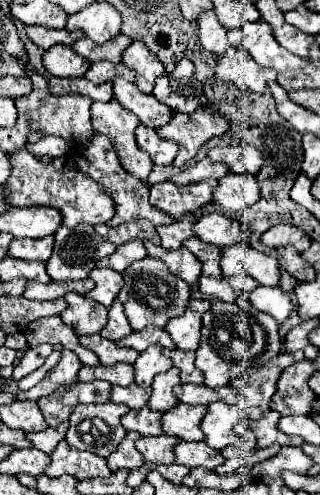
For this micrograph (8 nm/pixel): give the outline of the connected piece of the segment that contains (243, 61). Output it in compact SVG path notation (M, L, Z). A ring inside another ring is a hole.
M228 47L224 55L216 55L216 77L222 81L234 81L240 87L246 87L256 93L264 93L270 81L276 81L272 69L256 65L248 51L240 47Z

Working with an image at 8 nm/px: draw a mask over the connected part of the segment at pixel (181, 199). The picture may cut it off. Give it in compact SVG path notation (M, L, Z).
M208 179L192 185L174 185L172 181L162 181L150 187L150 203L174 219L182 219L186 213L200 209L212 201L216 181Z

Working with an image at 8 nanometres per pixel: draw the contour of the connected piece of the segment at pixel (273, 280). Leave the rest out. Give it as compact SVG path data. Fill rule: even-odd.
M240 241L236 245L222 249L222 273L224 275L238 275L248 273L260 285L276 287L280 283L280 267L278 259L266 253L260 253L250 247L248 241Z

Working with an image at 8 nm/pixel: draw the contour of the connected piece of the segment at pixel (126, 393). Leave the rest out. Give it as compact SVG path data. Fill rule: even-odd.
M134 383L128 387L118 387L118 385L112 387L112 401L124 403L130 409L142 409L148 403L148 399L150 399L150 393L146 387L140 387Z

